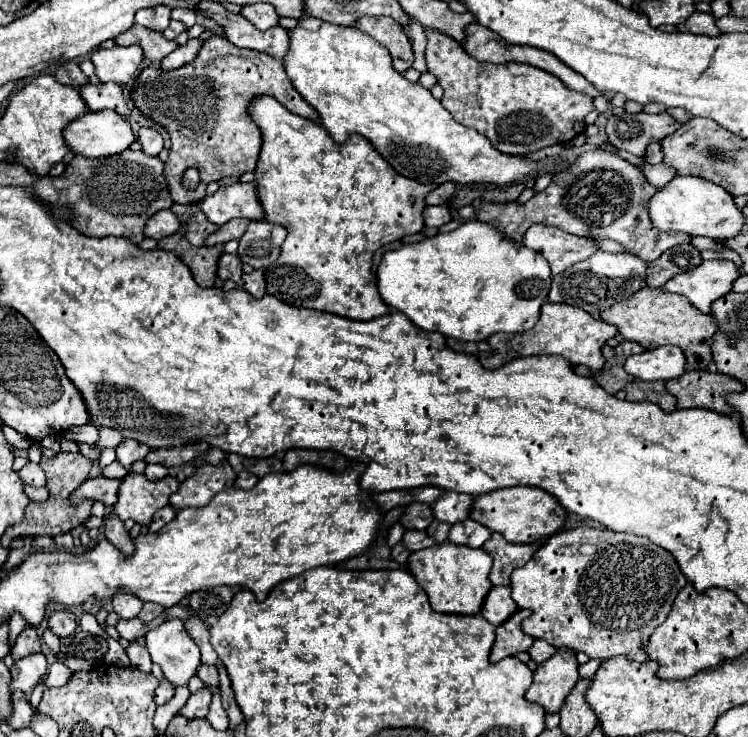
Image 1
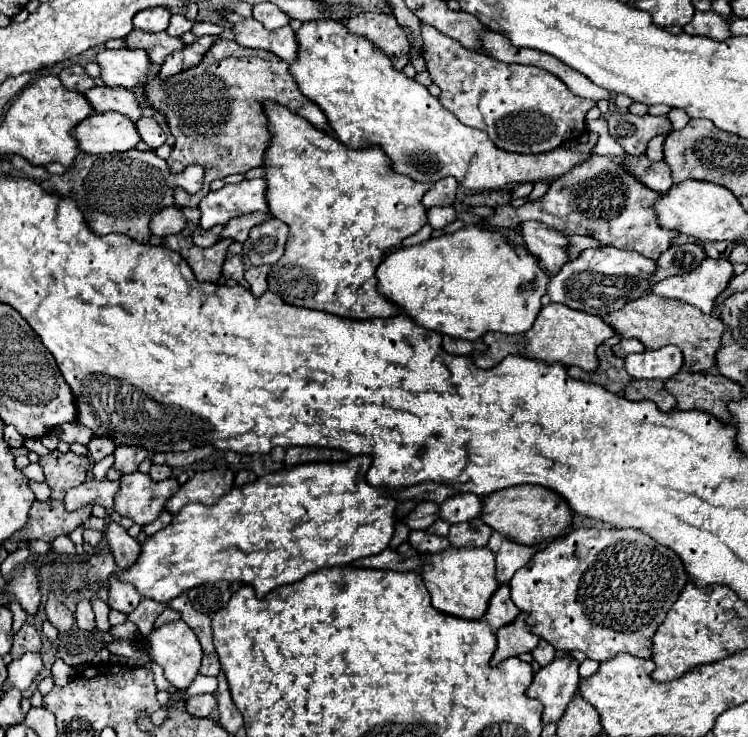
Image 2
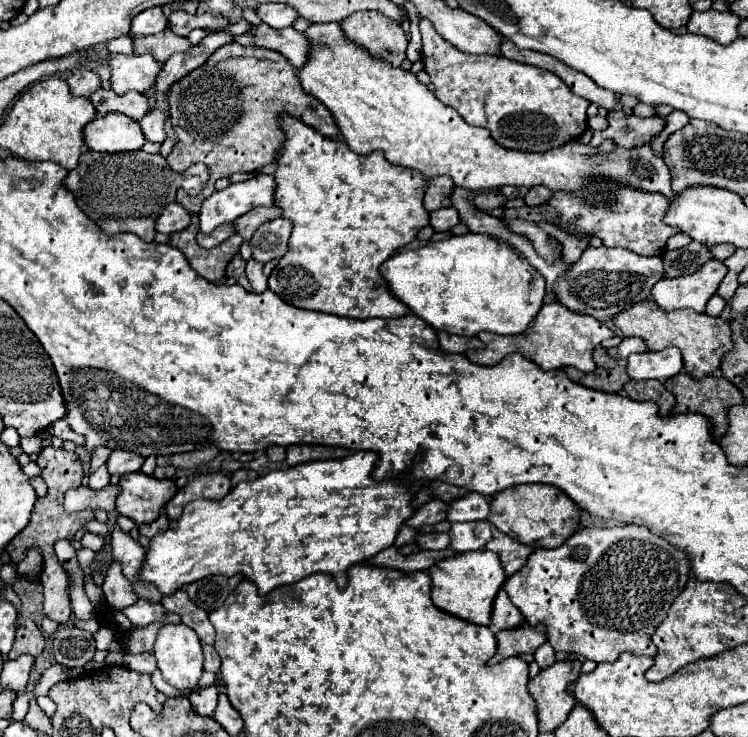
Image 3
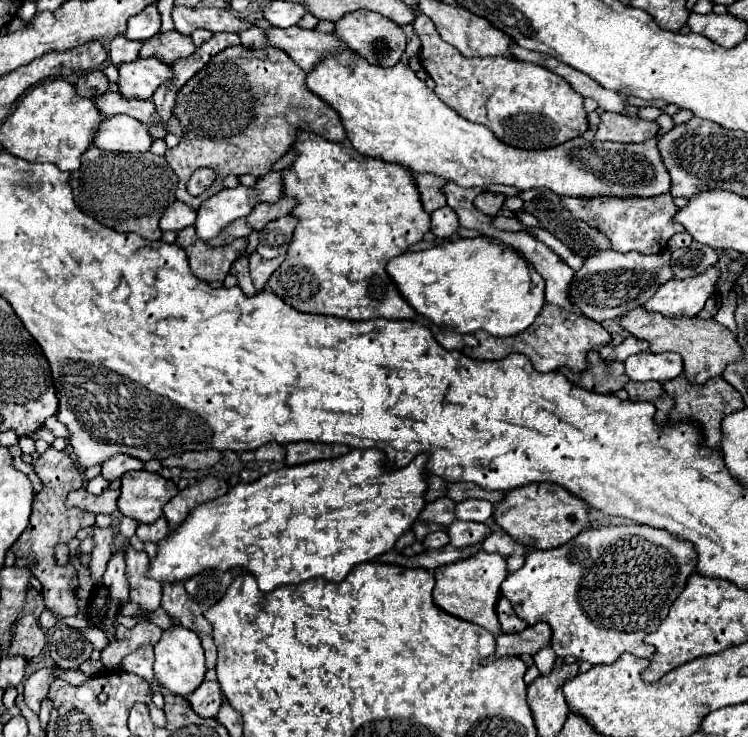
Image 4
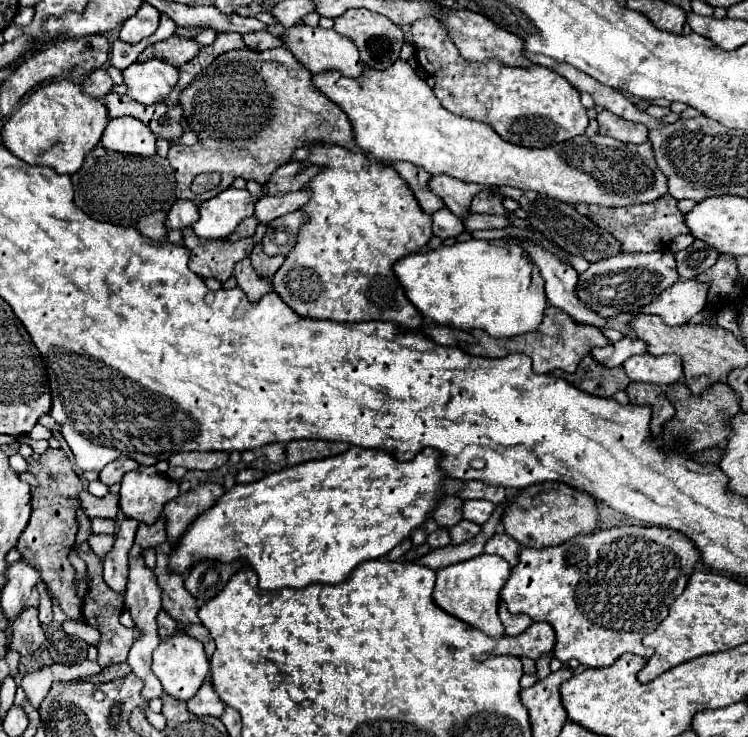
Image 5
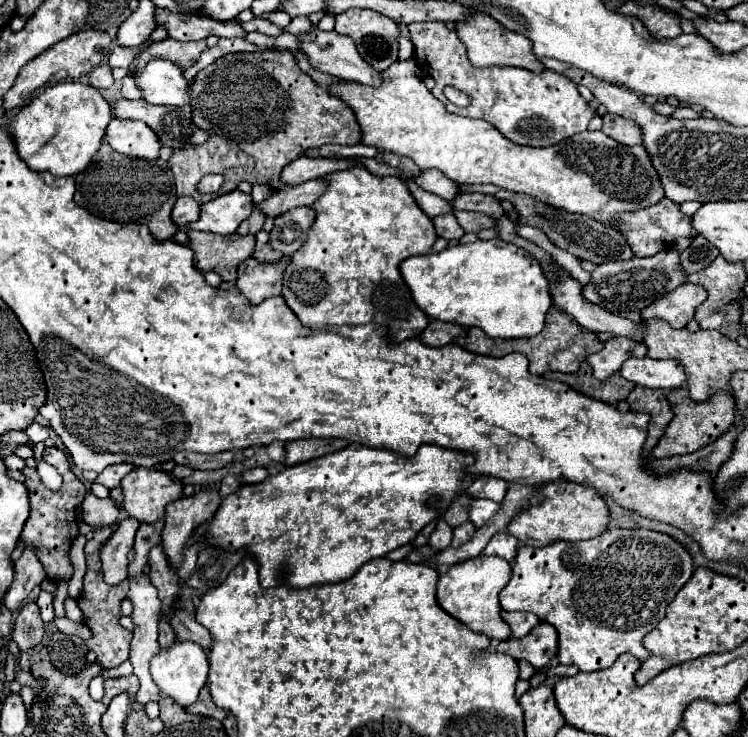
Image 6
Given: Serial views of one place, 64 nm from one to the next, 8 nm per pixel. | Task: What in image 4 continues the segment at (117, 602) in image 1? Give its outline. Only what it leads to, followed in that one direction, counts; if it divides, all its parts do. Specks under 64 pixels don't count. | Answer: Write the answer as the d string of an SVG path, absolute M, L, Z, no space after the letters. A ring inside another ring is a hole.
M116 552L110 562L108 562L108 568L104 572L104 586L108 590L108 596L118 600L120 604L126 604L128 602L128 594L130 594L130 584L126 580L126 574L124 574L124 556L120 556L120 552Z

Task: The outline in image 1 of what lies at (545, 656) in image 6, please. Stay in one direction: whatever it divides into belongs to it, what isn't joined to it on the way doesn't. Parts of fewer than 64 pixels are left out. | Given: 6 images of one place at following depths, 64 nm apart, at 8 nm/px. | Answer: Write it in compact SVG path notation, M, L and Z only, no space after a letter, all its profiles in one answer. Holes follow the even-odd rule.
M516 610L512 618L496 626L496 642L490 650L490 662L500 662L506 656L514 656L516 652L524 652L532 646L534 638L522 632L520 622L526 618L530 612L528 610Z

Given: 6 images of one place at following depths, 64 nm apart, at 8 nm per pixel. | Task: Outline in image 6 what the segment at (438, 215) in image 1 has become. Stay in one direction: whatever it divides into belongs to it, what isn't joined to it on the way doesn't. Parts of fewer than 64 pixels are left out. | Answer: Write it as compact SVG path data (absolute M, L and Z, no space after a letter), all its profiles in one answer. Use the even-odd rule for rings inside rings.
M452 212L436 216L434 218L434 228L436 228L436 234L446 238L446 240L458 240L464 234L462 226L458 224L458 220L456 220L456 216Z

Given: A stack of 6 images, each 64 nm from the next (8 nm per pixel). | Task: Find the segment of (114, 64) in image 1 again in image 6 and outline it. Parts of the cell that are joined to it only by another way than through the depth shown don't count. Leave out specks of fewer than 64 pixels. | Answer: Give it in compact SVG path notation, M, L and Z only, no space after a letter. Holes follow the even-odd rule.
M152 60L144 66L142 72L130 70L130 76L136 82L136 88L142 92L142 100L148 104L164 106L188 106L190 98L190 80L184 80L182 68L168 64L166 60Z

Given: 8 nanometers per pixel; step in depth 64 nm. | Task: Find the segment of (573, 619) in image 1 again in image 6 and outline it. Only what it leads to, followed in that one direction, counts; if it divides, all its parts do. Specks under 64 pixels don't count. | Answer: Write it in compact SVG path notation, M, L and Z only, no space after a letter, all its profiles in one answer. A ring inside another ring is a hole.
M610 528L602 536L582 542L556 542L546 548L520 546L512 564L512 578L500 592L500 604L504 610L534 612L542 622L552 624L558 632L560 664L574 664L582 672L592 672L610 668L624 652L644 662L650 656L642 646L644 634L652 632L666 616L668 604L692 574L692 556L672 536L656 530Z

